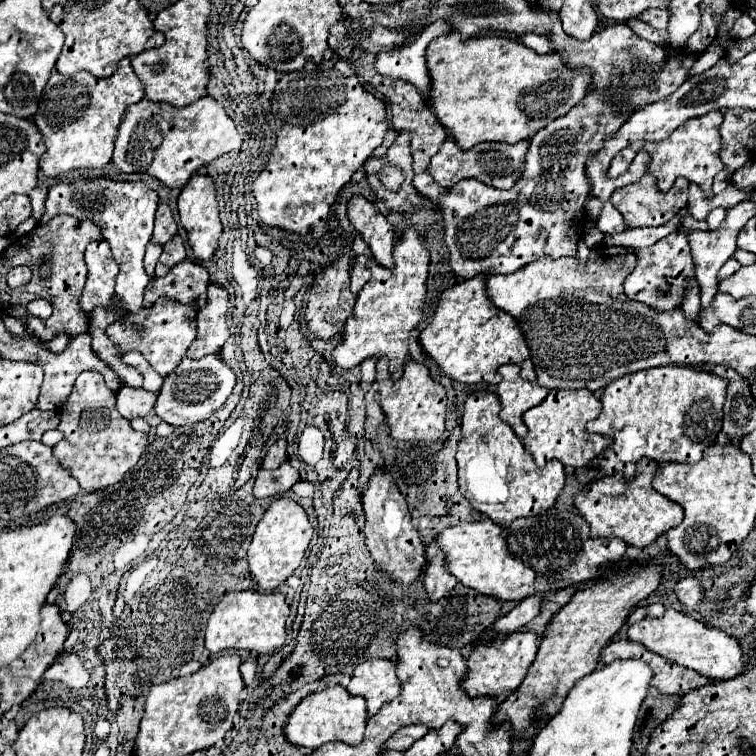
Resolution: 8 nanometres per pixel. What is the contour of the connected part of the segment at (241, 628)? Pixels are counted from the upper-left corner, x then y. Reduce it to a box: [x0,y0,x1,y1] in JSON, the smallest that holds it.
[205,590,289,654]

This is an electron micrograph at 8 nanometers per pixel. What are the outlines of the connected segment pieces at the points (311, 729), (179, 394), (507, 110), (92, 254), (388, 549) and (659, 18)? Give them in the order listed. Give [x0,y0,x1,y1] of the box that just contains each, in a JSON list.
[[285,686,369,748],[155,354,235,426],[425,30,591,150],[81,242,119,314],[361,470,427,586],[637,8,669,28]]

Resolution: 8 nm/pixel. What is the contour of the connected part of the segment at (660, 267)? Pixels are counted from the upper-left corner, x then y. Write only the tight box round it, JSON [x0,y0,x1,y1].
[625,230,695,310]

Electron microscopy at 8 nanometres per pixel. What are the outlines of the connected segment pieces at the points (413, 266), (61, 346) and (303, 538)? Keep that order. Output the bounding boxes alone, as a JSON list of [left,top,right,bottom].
[[333,228,429,378],[43,334,71,352],[247,496,313,592]]

